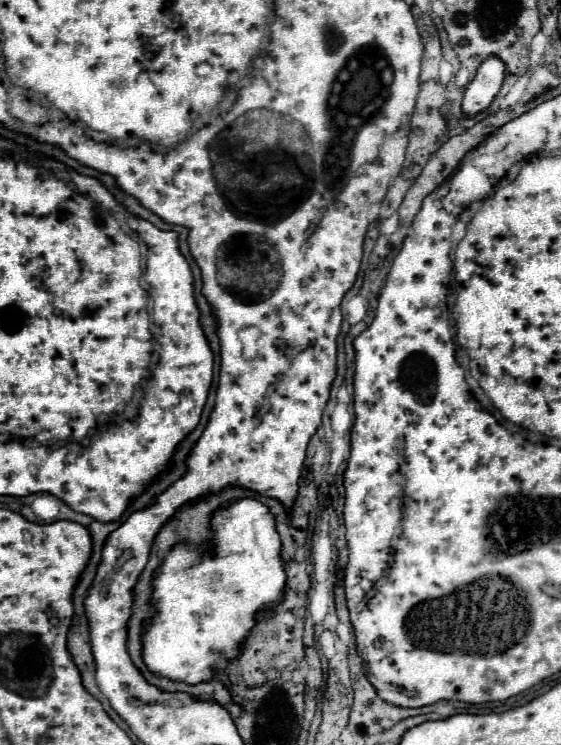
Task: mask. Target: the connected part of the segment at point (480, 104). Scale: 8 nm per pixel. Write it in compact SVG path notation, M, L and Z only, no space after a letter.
M492 56L480 64L476 78L468 84L462 100L464 116L476 116L486 110L496 98L502 82L504 82L504 64L500 58Z

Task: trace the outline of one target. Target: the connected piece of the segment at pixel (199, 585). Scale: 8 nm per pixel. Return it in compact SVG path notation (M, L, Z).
M244 498L226 510L216 512L212 520L212 532L216 550L200 556L190 546L176 546L164 558L164 564L154 578L154 602L158 616L150 622L144 634L144 662L156 674L184 680L188 684L208 682L212 678L212 666L226 658L232 660L238 654L238 644L244 640L248 630L254 626L254 612L274 606L284 590L286 574L280 562L280 536L274 528L274 518L268 508L254 498Z

